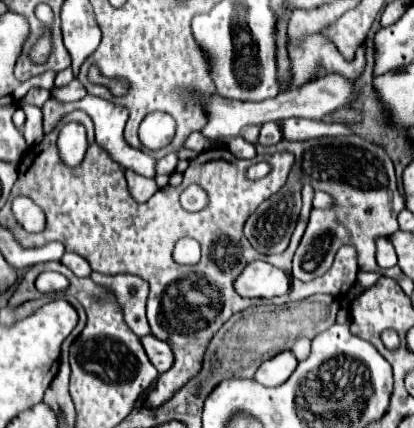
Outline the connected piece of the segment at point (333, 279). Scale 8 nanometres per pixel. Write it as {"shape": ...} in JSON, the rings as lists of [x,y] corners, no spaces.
{"shape":[[[344,245],[338,249],[334,265],[324,275],[313,279],[309,283],[298,279],[291,280],[291,289],[284,295],[278,297],[276,303],[288,303],[288,301],[300,301],[317,293],[328,293],[332,297],[344,297],[358,275],[358,255],[352,245]]]}

